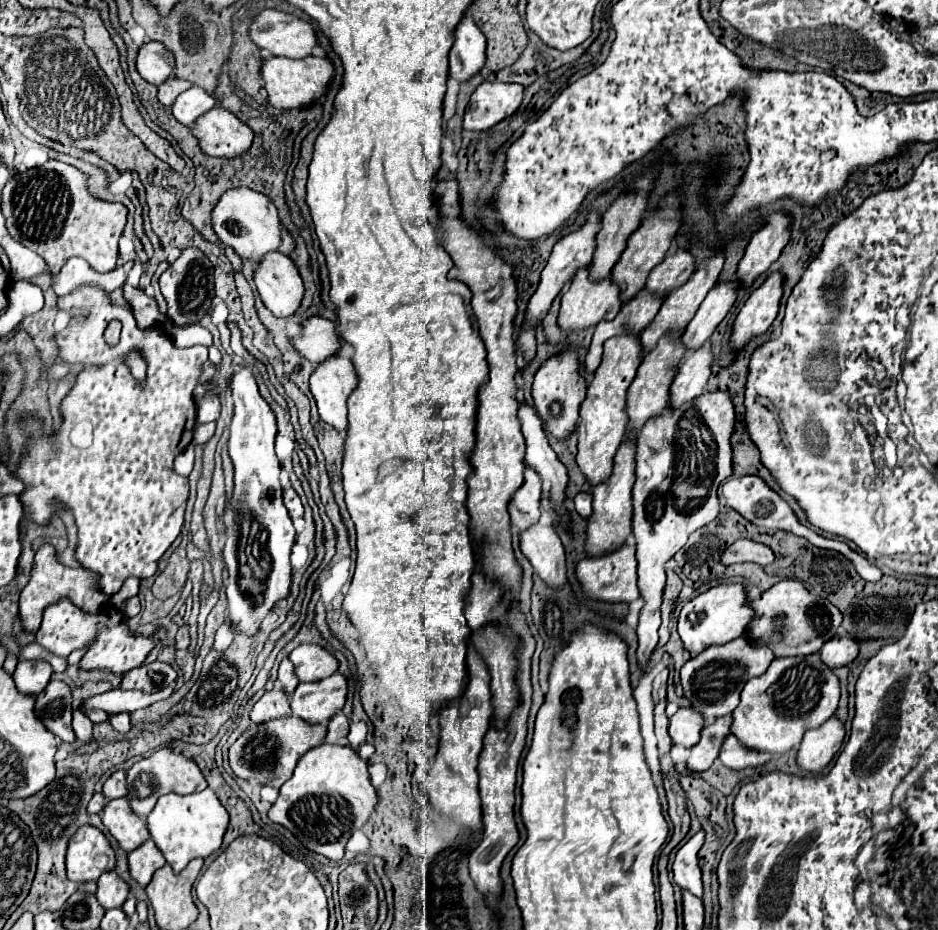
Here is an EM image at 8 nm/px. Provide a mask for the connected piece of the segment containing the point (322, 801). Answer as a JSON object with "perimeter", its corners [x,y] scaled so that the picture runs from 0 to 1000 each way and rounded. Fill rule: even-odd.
{"perimeter":[[[344,799],[319,816],[312,835],[300,846],[287,881],[306,889],[327,913],[361,926],[372,900],[393,881],[400,863],[402,851],[393,840],[393,820],[376,803]]]}

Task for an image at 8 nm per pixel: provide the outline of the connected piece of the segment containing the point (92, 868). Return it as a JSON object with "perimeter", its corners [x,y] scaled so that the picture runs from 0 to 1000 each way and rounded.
{"perimeter":[[[88,887],[71,909],[69,930],[76,947],[103,947],[108,939],[123,934],[123,915],[108,891]]]}

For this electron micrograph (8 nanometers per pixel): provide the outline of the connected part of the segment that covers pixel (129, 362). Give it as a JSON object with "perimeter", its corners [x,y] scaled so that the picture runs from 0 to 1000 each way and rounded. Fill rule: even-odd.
{"perimeter":[[[148,375],[140,377],[135,384],[133,384],[133,392],[138,395],[140,403],[144,408],[155,408],[155,399],[157,399],[157,388],[152,384],[152,380]]]}

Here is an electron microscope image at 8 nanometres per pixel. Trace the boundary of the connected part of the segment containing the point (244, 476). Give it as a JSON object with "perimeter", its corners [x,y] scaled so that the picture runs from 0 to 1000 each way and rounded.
{"perimeter":[[[257,395],[242,408],[248,429],[248,451],[244,457],[244,491],[251,504],[251,524],[240,541],[240,588],[238,603],[242,612],[242,646],[248,674],[263,683],[272,683],[280,663],[308,640],[310,629],[310,586],[314,569],[300,537],[297,506],[300,498],[293,489],[295,453],[278,427],[274,410],[265,395]]]}

